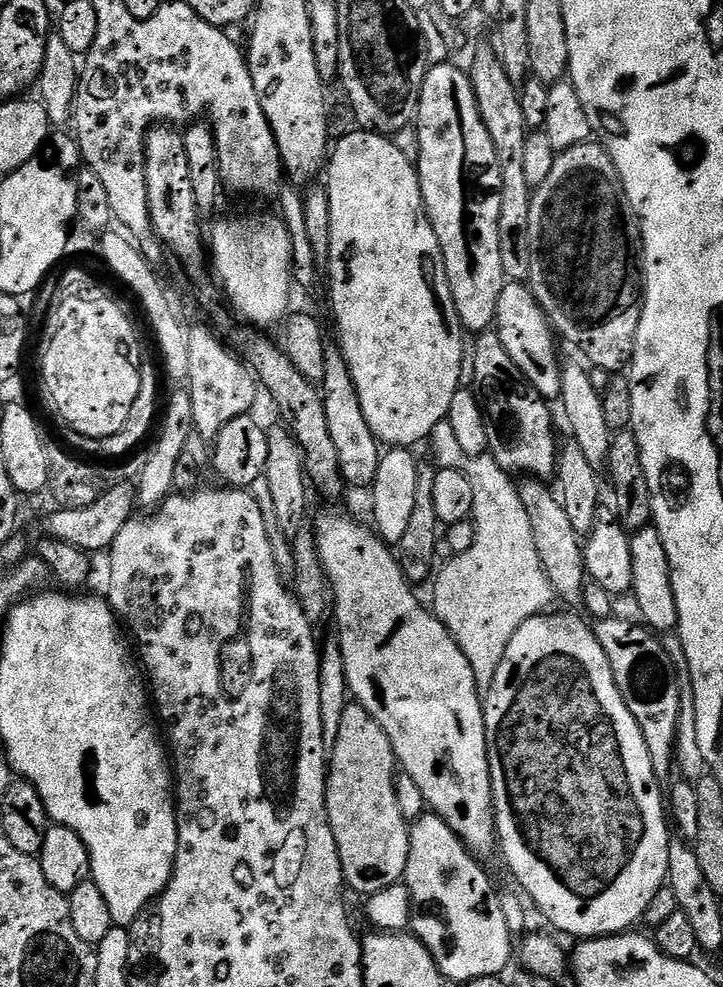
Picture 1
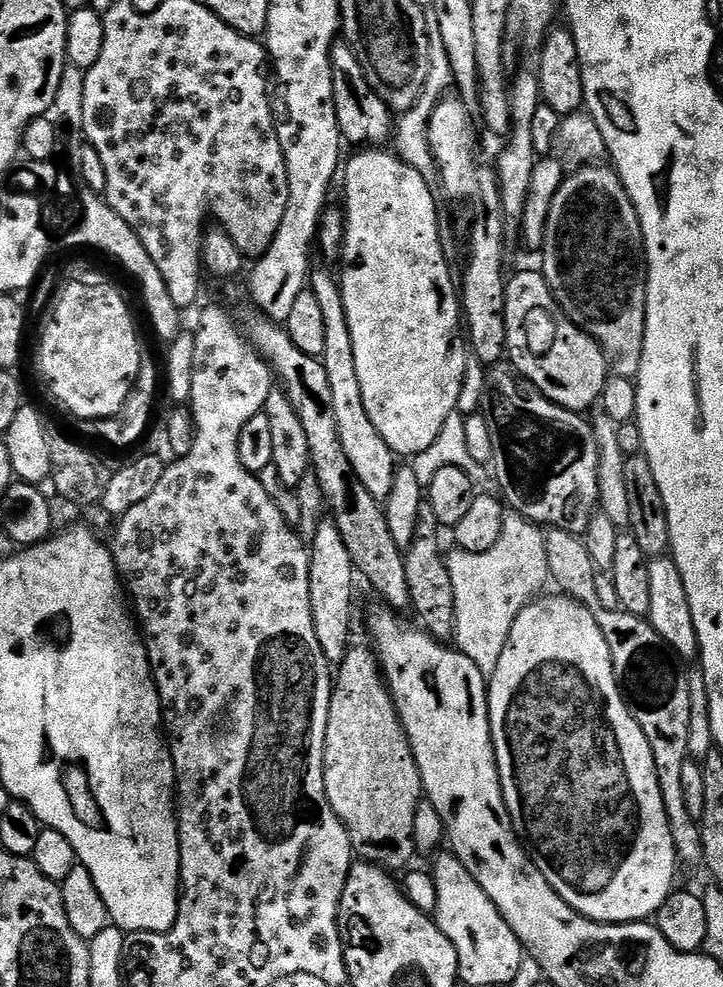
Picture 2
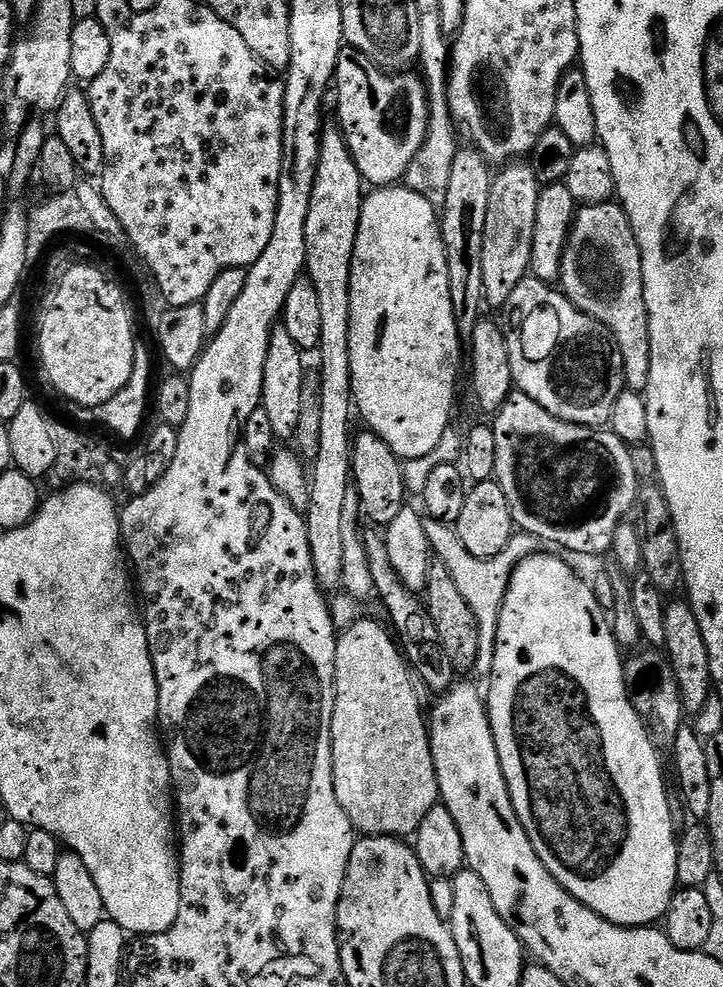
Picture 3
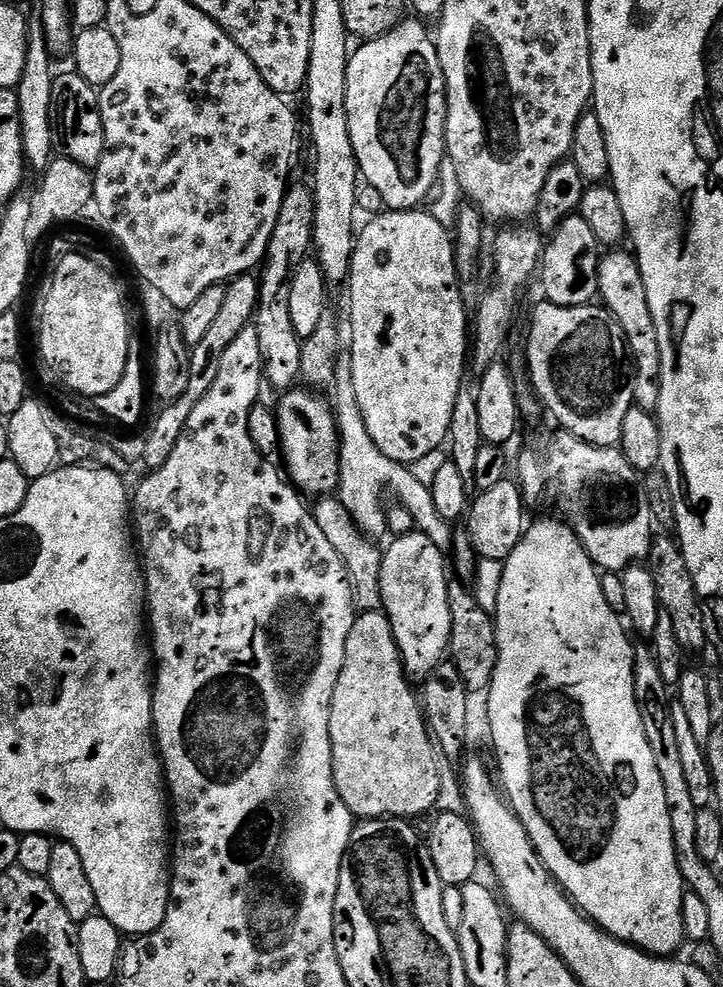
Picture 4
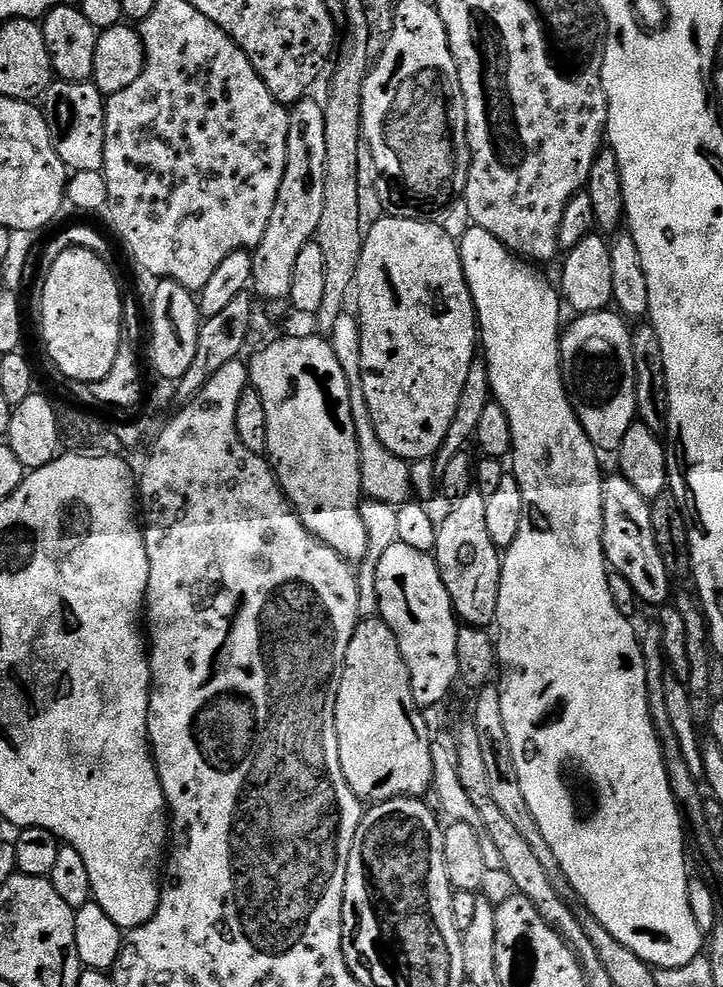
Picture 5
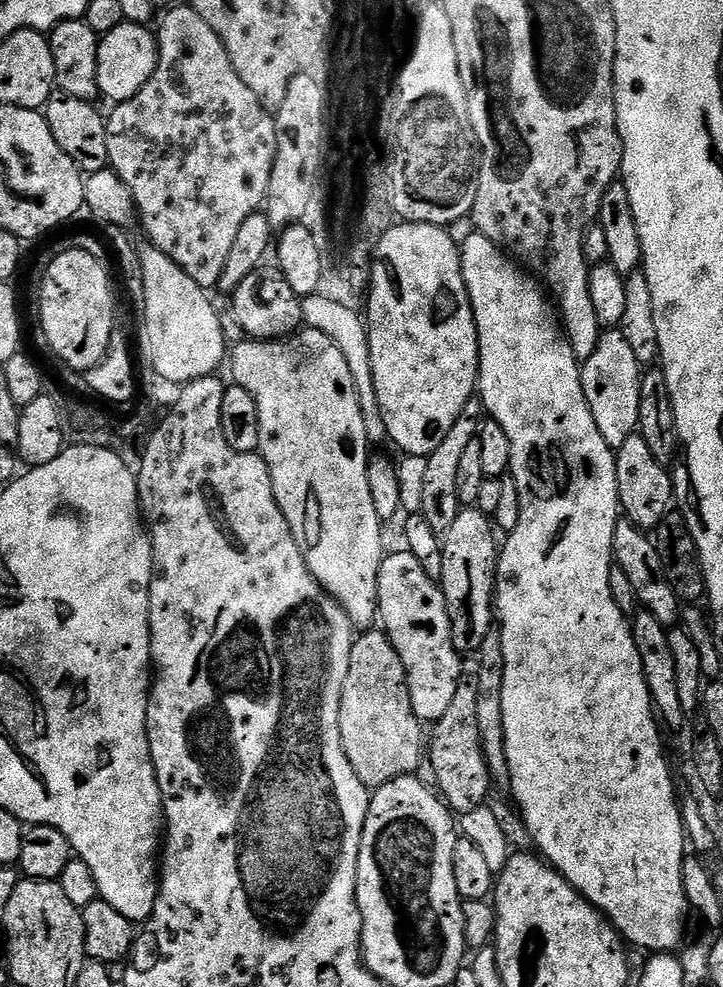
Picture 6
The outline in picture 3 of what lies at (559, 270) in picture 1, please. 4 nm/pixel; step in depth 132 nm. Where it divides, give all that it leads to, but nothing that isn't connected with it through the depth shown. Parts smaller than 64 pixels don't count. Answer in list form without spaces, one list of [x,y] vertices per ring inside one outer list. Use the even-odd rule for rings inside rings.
[[[619,203],[586,204],[577,211],[572,232],[568,235],[568,248],[564,251],[564,265],[558,284],[572,305],[611,330],[624,359],[627,391],[647,393],[650,382],[650,322],[642,278],[642,250],[638,246],[638,238],[634,238],[630,218]]]

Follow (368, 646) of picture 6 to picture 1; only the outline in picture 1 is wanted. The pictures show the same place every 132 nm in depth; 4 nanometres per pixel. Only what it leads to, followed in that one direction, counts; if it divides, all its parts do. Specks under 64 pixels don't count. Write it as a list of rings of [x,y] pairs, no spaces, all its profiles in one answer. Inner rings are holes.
[[[349,703],[346,714],[342,714],[342,726],[338,726],[338,738],[330,750],[326,767],[328,821],[334,830],[334,842],[338,846],[338,858],[342,862],[345,885],[351,891],[353,888],[354,891],[361,892],[361,897],[367,898],[378,894],[378,890],[386,890],[386,886],[401,883],[410,854],[410,824],[405,820],[398,804],[398,761],[390,746],[390,738],[386,738],[386,730],[378,726],[378,722],[361,704]]]

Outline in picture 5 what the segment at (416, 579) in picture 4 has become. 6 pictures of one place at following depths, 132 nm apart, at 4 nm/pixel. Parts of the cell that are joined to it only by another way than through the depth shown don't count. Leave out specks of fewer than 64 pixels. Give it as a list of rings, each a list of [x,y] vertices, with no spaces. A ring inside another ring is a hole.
[[[399,542],[390,546],[378,562],[377,602],[379,619],[386,621],[390,630],[394,630],[394,638],[398,638],[398,650],[402,650],[406,670],[410,674],[414,702],[421,710],[429,710],[435,704],[442,703],[451,694],[452,687],[458,684],[458,634],[461,625],[452,608],[450,594],[446,594],[435,559],[427,552],[414,550]]]

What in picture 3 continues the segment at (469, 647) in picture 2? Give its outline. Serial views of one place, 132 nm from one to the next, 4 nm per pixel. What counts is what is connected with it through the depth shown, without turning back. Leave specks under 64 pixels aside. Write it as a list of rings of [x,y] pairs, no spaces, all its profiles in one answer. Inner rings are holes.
[[[425,517],[424,527],[426,529],[427,540],[431,542],[433,555],[441,564],[445,564],[450,570],[450,578],[454,578],[458,590],[462,593],[462,598],[466,598],[466,603],[470,605],[470,610],[474,610],[474,618],[478,618],[478,662],[475,671],[481,672],[484,678],[491,677],[494,666],[494,654],[496,653],[496,635],[498,634],[498,618],[502,614],[502,602],[506,598],[508,583],[515,570],[527,556],[534,556],[541,551],[541,541],[535,536],[528,535],[527,532],[517,531],[506,542],[506,550],[489,560],[479,560],[474,558],[466,550],[466,546],[461,545],[455,529],[448,524],[440,523],[436,519]]]

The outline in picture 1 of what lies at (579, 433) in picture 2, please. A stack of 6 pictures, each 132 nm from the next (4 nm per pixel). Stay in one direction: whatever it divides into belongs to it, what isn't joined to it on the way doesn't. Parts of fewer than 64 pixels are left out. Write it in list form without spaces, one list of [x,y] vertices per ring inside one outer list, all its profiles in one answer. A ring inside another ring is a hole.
[[[495,330],[479,333],[475,337],[476,349],[470,352],[470,380],[472,376],[471,391],[476,393],[476,400],[484,409],[486,422],[486,438],[488,439],[488,452],[502,470],[509,474],[517,474],[524,478],[548,478],[555,473],[556,457],[558,455],[558,439],[552,429],[552,412],[547,408],[545,397],[536,391],[533,384],[522,374],[519,366],[512,361],[510,354],[506,354],[506,346],[502,346],[502,338]]]

